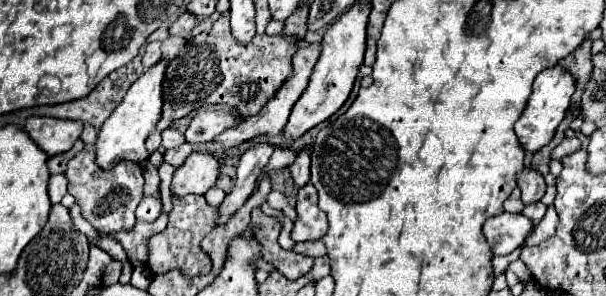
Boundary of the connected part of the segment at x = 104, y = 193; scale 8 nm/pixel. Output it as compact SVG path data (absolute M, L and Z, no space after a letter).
M86 144L80 154L76 154L68 162L68 192L76 198L78 206L82 208L82 216L100 232L120 232L134 228L134 212L138 202L142 200L144 176L142 168L136 162L120 160L112 170L104 170L96 164L96 148L94 144Z

